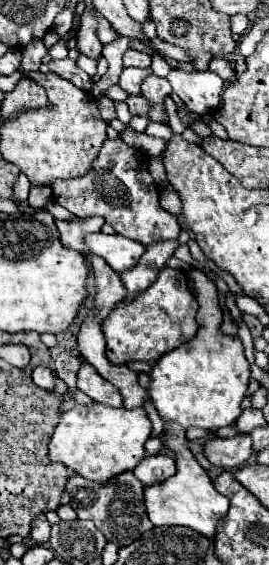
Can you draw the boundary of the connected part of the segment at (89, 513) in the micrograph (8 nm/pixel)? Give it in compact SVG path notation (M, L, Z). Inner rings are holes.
M132 470L114 476L112 490L108 488L108 484L110 482L106 484L92 482L72 472L64 490L70 494L70 506L76 510L80 520L92 520L108 542L116 542L118 546L128 546L146 530L154 528L154 524L148 520L146 506L144 506L144 484L134 476Z

